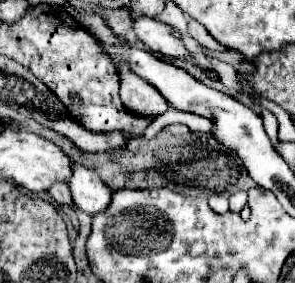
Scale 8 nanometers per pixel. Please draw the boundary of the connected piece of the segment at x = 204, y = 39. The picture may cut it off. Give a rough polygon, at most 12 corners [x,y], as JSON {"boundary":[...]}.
{"boundary":[[189,20],[189,32],[201,46],[221,52],[221,44],[211,38],[201,24]]}

